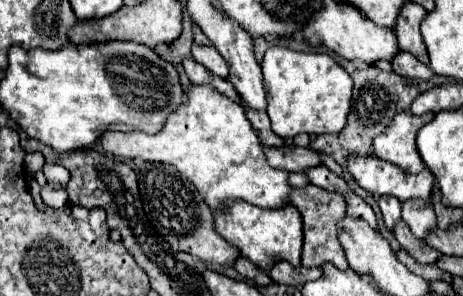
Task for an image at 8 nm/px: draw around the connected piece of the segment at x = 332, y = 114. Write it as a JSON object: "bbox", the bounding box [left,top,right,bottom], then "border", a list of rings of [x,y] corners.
{"bbox":[262,46,352,138],"border":[[[272,46],[262,60],[264,90],[268,96],[268,116],[272,130],[280,138],[296,134],[338,134],[350,112],[352,78],[328,54],[294,52],[284,46]]]}

